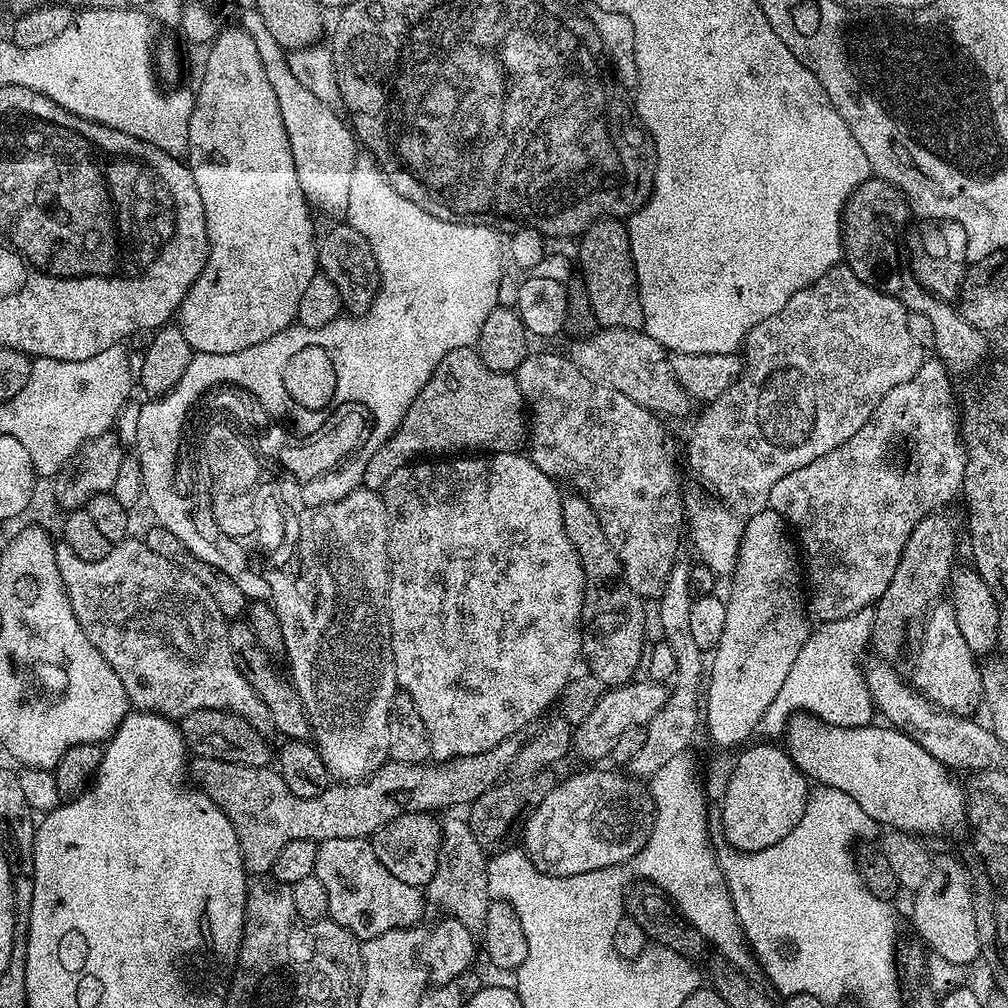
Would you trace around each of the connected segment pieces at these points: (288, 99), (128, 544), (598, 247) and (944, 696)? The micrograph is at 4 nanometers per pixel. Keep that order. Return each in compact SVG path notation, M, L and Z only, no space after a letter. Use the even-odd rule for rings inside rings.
M267 34L257 39L258 58L266 70L266 78L278 100L278 110L282 112L282 126L286 126L286 138L290 138L290 150L298 170L298 182L304 197L332 222L348 215L350 177L358 155L358 141L345 117L337 109L326 106L302 82L298 82L294 70L290 70L286 50Z
M143 539L121 540L102 562L86 562L78 558L74 550L70 550L70 546L63 542L56 544L56 557L62 582L82 630L86 630L86 636L90 642L94 642L98 654L110 662L114 674L122 678L128 703L133 709L180 722L197 709L217 708L241 716L259 732L269 731L266 702L262 702L254 686L247 680L244 669L231 649L229 621L222 610L218 610L218 602L210 598L210 590L206 590L198 578L174 566L174 562L166 562L166 558L154 554L154 550L150 550Z
M596 218L583 229L580 240L580 272L588 291L588 304L596 315L597 325L606 328L644 327L644 311L636 267L632 261L628 226L620 218Z
M940 602L932 609L925 625L924 637L920 640L916 658L916 680L914 684L926 697L928 703L942 712L967 717L972 707L982 700L982 668L976 665L977 657L966 646L962 630L958 630L956 612L951 603Z

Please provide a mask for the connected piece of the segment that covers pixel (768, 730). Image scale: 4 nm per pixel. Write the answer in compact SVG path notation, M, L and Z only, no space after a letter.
M874 606L864 607L858 614L833 620L809 635L786 676L786 682L761 720L761 733L768 735L765 737L774 738L778 732L783 733L797 712L808 713L828 725L842 728L862 728L873 721L876 711L872 696L867 687L858 684L856 650L860 645L869 645L875 617Z

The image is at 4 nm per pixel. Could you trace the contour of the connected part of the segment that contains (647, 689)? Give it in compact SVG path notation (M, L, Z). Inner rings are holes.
M640 683L624 684L621 688L605 691L604 696L598 698L598 706L594 706L590 718L575 725L572 734L572 752L575 755L580 755L584 760L607 761L620 735L626 734L626 730L631 728L644 728L666 706L670 693L668 684Z

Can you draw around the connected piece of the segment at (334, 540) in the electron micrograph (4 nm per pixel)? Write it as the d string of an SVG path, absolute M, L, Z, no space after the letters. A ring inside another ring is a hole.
M361 486L353 495L338 501L337 504L324 504L320 508L307 509L298 520L298 535L294 541L294 551L289 556L287 564L279 565L277 572L280 573L276 577L273 575L270 580L272 585L270 603L276 609L276 617L282 626L284 648L286 653L288 652L288 662L292 666L290 682L302 702L304 713L308 716L308 727L314 737L314 743L320 752L322 762L326 762L329 777L341 785L371 780L377 770L383 768L390 760L392 728L390 708L398 691L394 654L392 653L392 631L388 625L390 565L388 562L388 515L383 499L379 495L370 494L365 487Z

